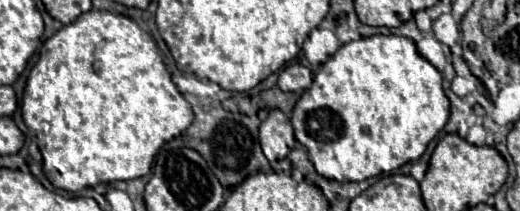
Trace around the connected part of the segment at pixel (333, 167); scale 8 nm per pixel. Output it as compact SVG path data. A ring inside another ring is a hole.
M370 36L370 38L360 38L348 44L342 44L340 50L322 64L322 68L314 76L314 84L302 94L302 98L296 102L292 110L292 126L294 126L296 140L306 146L308 156L320 176L336 180L336 182L360 182L378 174L390 174L402 164L418 160L424 154L430 140L444 128L444 124L448 122L448 116L450 116L450 100L442 90L442 74L426 58L420 56L416 44L404 36Z

